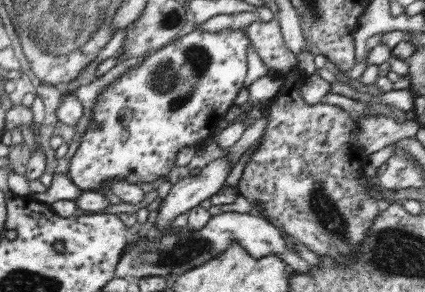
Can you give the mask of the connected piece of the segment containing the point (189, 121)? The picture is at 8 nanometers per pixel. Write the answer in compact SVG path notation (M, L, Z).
M240 29L227 31L217 31L209 33L194 30L178 39L175 39L163 47L153 51L149 56L145 57L140 63L129 68L127 71L117 77L114 82L110 82L103 90L97 94L96 101L91 106L91 114L89 125L80 138L79 145L75 153L71 156L67 167L67 176L75 184L75 186L85 191L105 190L113 181L127 181L127 183L138 185L139 183L161 182L166 178L167 174L176 167L176 158L178 152L182 148L190 146L198 147L212 138L212 134L217 132L221 118L223 118L229 108L234 105L233 100L237 98L239 90L243 88L243 80L247 74L247 46L249 46L249 38L245 32Z

